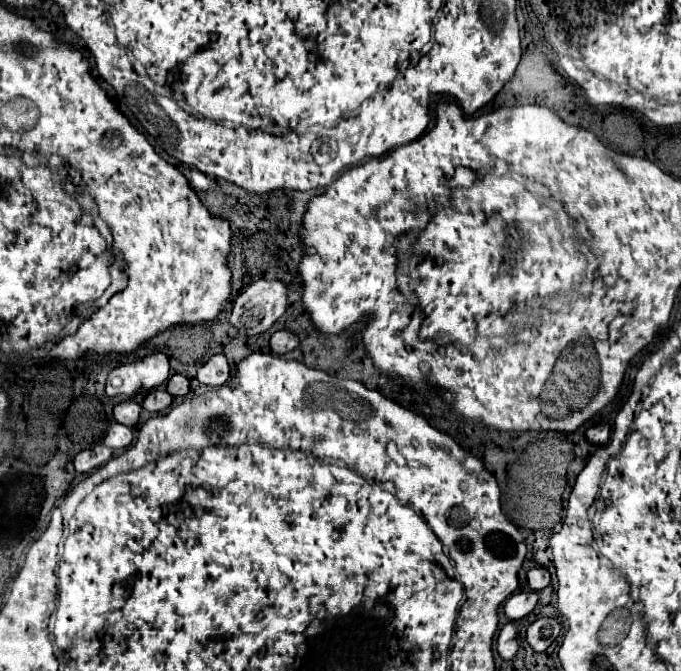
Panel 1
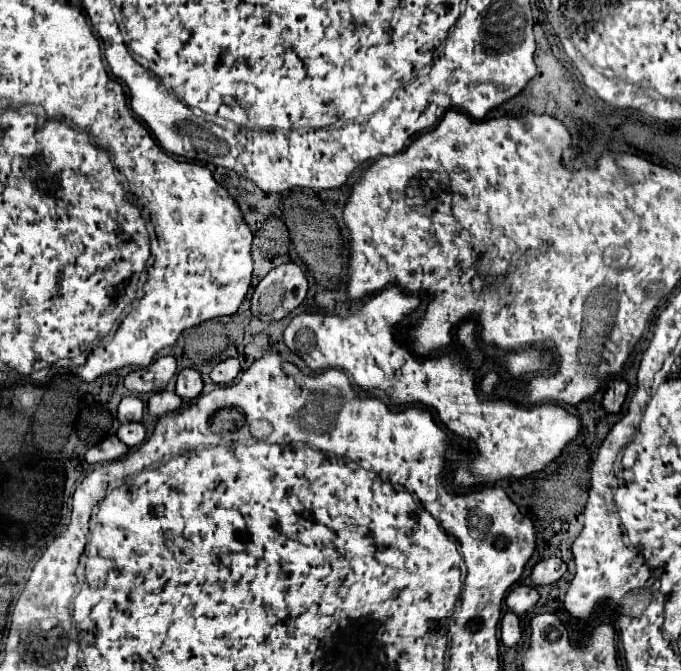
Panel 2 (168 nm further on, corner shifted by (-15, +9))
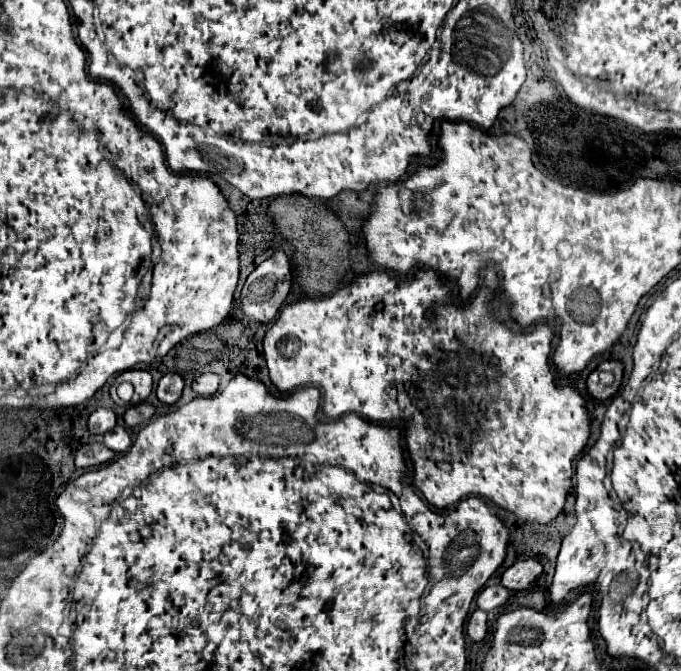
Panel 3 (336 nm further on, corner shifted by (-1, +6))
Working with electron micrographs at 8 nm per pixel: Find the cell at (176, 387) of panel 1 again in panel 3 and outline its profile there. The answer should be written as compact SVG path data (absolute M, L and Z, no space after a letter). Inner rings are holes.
M168 373L164 375L160 381L158 381L158 387L156 387L156 395L162 403L176 403L182 395L182 389L184 389L184 379L182 375L178 373Z

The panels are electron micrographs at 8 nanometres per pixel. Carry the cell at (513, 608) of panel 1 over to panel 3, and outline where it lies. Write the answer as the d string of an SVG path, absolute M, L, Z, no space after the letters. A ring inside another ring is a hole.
M502 585L484 587L484 591L480 591L478 597L476 597L476 605L482 611L492 611L492 609L502 607L510 599L510 595L512 595L512 591L502 587Z

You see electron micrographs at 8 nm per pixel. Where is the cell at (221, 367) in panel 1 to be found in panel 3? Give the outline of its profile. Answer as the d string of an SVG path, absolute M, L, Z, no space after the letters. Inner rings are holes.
M204 373L204 375L198 375L192 383L192 389L198 393L198 395L214 395L218 391L218 383L220 383L220 377L216 373Z

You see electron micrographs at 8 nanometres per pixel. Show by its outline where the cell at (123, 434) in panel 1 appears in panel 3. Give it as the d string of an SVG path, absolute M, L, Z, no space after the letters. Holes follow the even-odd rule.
M116 425L108 433L104 433L104 445L110 447L112 451L116 451L116 453L124 453L124 451L130 449L132 441L130 441L128 431L122 425Z

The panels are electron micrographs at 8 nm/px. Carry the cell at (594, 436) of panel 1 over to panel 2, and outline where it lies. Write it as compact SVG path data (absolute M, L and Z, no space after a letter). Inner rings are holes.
M620 378L612 380L608 384L606 394L604 394L604 400L602 400L606 412L618 414L620 408L622 408L622 404L624 404L624 400L626 400L626 394L628 394L628 382L626 380L620 380Z

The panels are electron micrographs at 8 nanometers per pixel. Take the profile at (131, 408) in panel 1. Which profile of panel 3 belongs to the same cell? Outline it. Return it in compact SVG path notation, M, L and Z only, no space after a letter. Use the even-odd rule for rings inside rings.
M96 409L88 419L90 433L106 433L116 425L116 413L112 409Z

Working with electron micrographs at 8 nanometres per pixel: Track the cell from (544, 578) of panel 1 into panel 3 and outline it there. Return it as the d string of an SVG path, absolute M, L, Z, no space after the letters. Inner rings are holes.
M526 559L526 561L516 561L512 567L508 567L502 575L502 585L512 589L512 591L520 591L520 589L528 589L540 575L544 573L542 563L536 559Z

